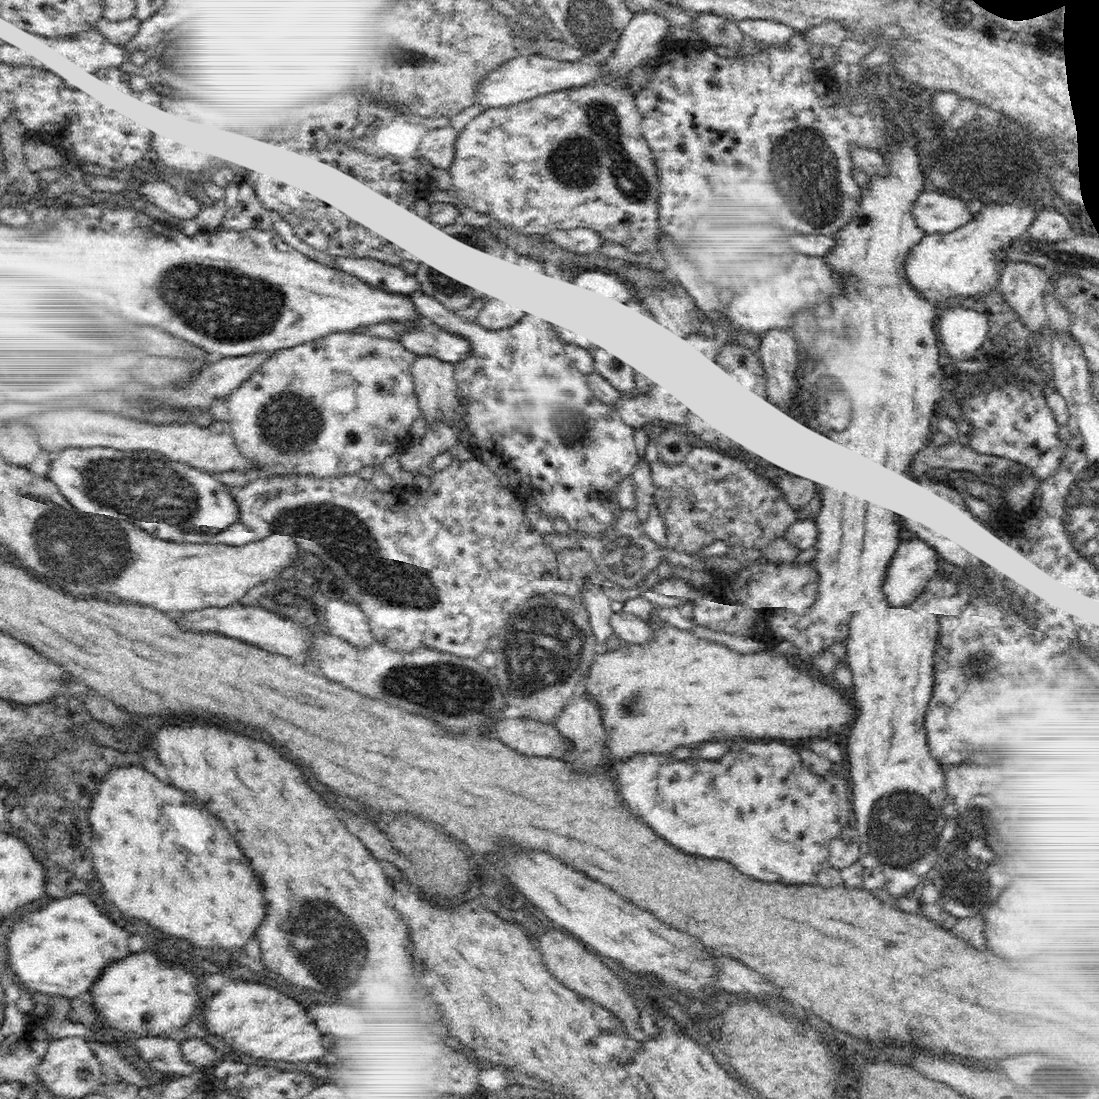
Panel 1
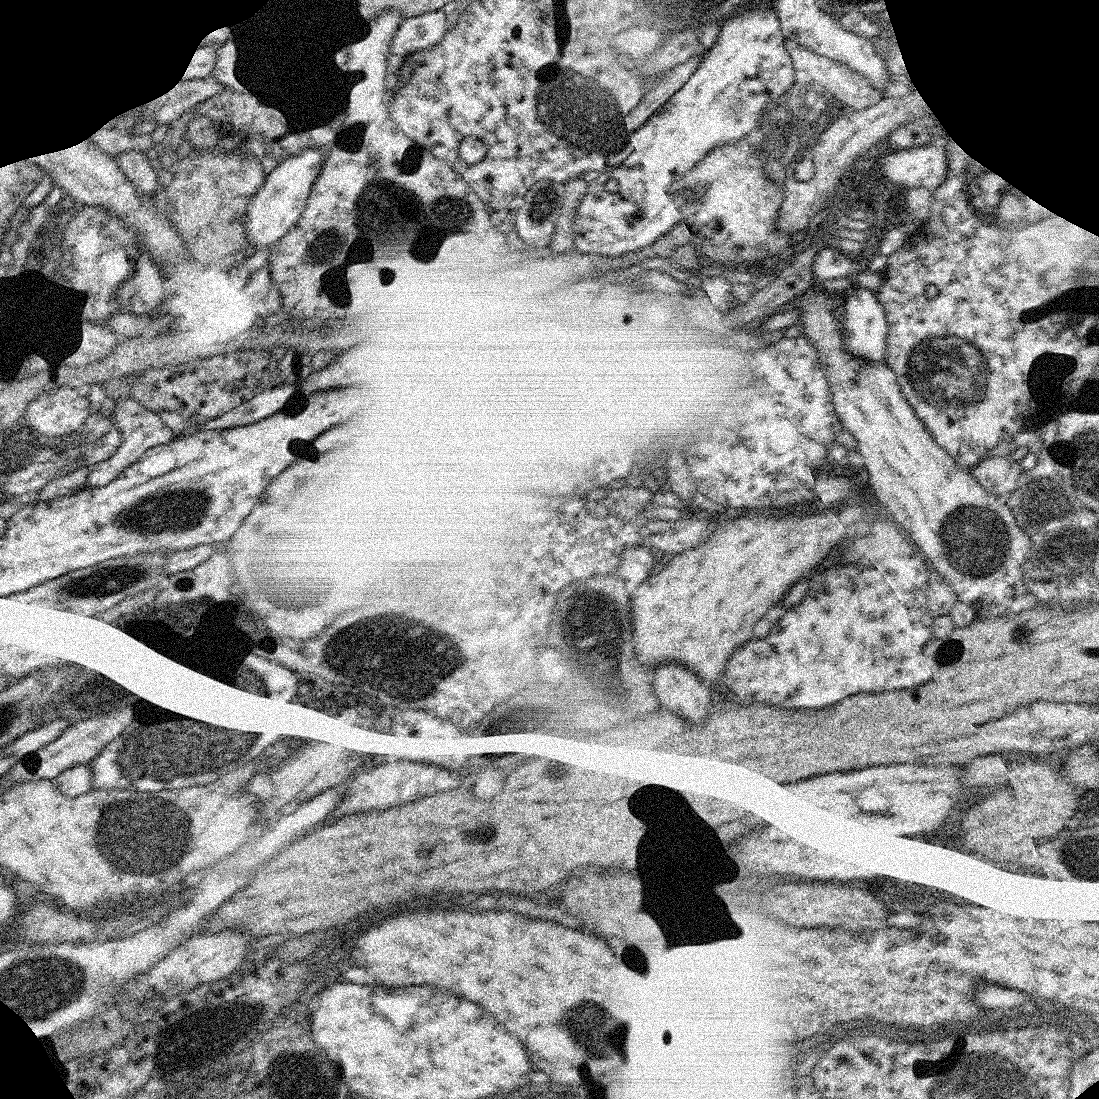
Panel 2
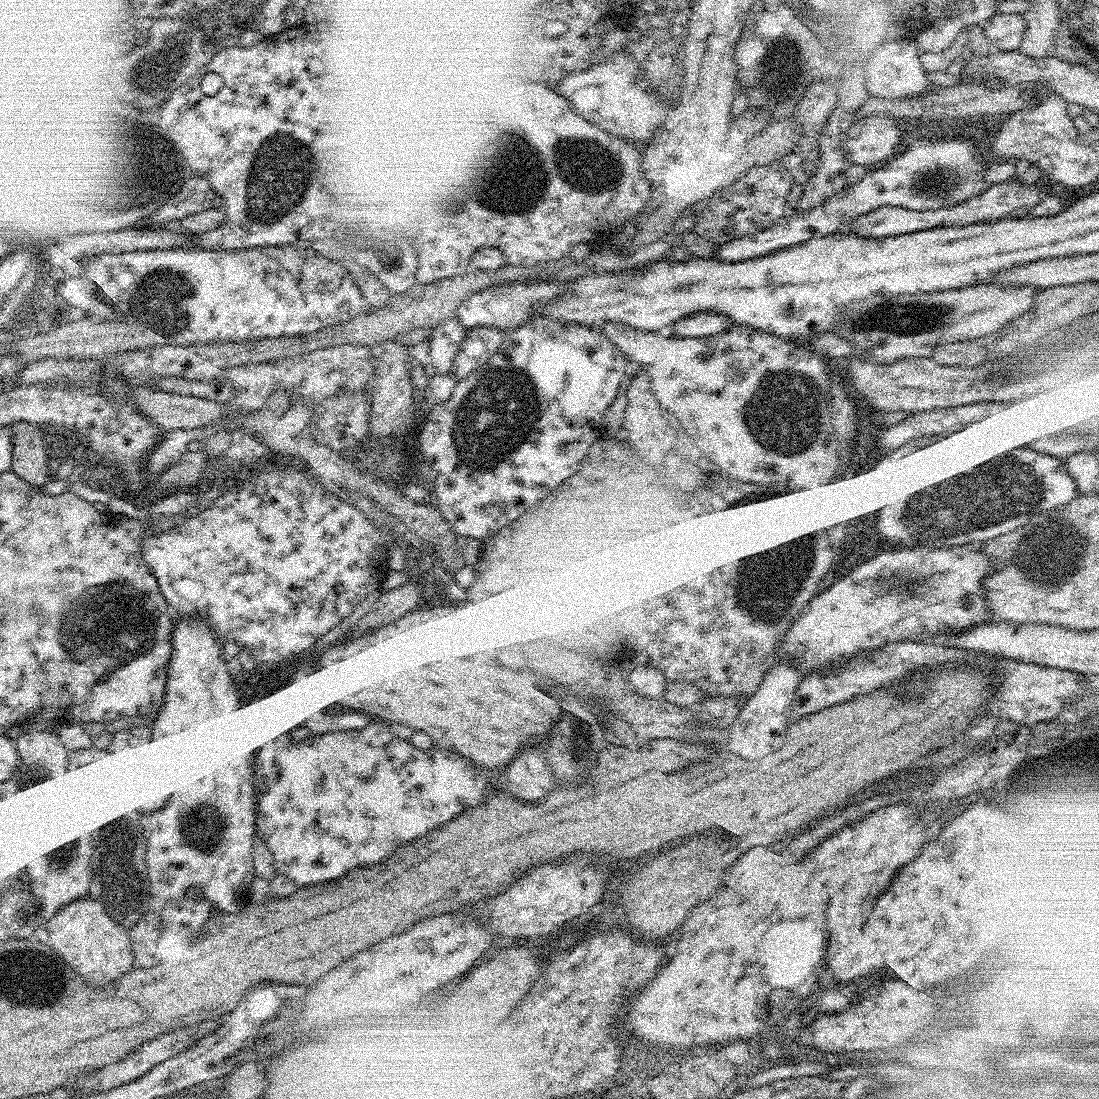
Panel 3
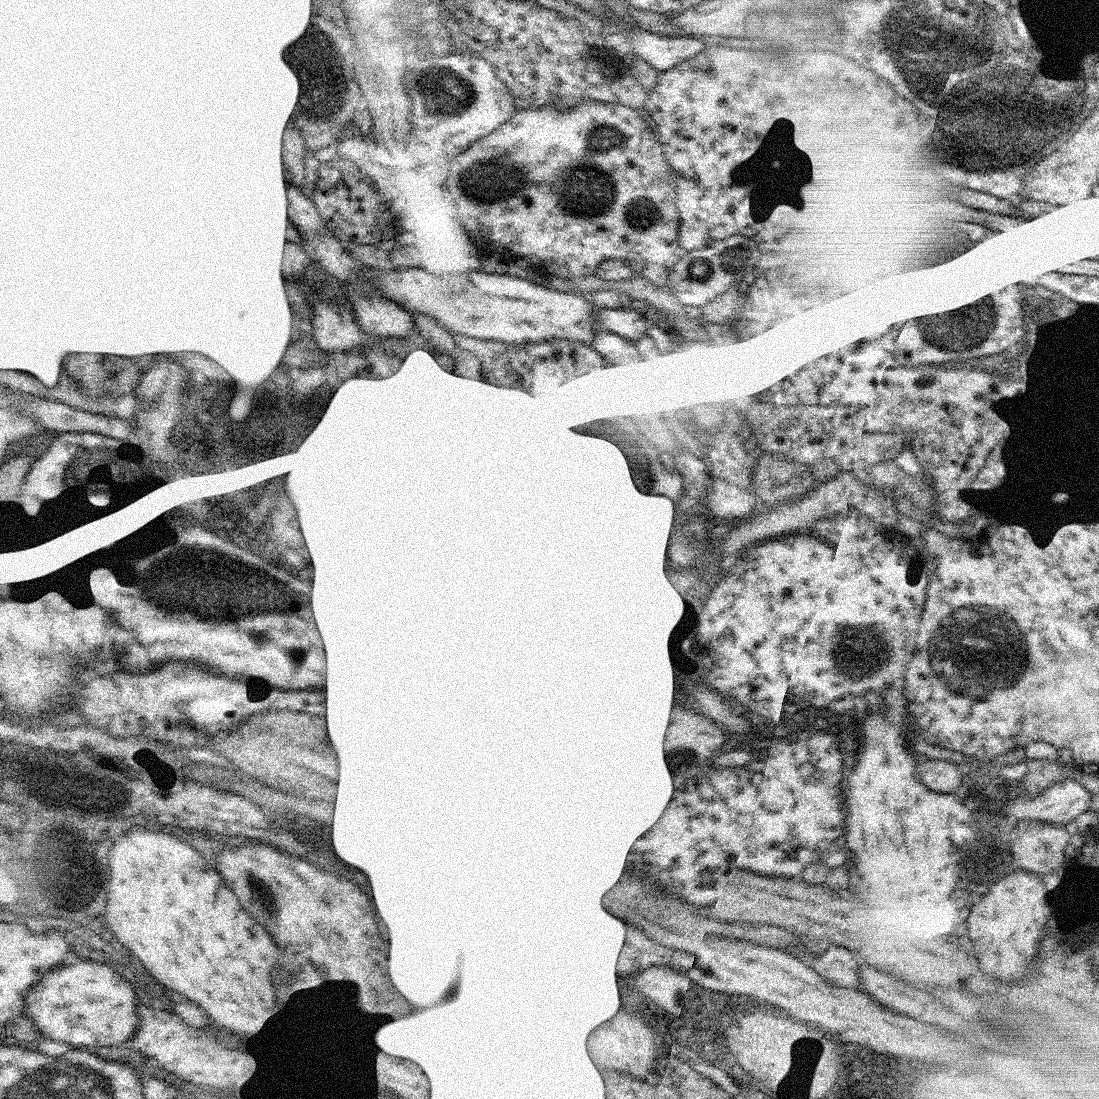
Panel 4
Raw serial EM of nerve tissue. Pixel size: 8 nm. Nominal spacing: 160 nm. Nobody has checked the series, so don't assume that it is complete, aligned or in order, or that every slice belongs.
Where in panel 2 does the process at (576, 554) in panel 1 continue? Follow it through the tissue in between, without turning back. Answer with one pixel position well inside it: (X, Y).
(630, 501)

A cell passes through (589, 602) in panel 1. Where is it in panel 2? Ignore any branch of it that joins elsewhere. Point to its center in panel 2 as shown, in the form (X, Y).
(638, 566)

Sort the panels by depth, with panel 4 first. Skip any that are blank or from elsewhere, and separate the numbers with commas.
4, 3, 2, 1

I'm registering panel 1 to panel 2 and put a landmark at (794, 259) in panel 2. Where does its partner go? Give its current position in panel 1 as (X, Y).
(894, 454)

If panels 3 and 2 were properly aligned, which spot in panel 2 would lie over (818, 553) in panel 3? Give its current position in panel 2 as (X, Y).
(341, 668)

